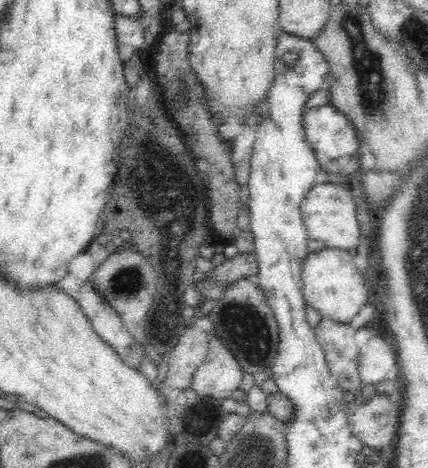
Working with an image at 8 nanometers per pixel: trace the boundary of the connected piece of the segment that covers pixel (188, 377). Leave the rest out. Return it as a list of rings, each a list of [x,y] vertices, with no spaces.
[[[187,326],[178,344],[170,351],[165,386],[183,390],[191,386],[193,374],[204,362],[209,350],[210,334],[200,328]]]

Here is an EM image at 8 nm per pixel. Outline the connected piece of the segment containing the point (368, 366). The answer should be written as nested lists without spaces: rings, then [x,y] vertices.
[[[372,338],[358,355],[358,375],[364,386],[376,385],[394,376],[397,371],[396,350],[386,342],[386,338]]]

